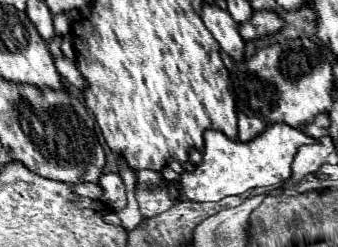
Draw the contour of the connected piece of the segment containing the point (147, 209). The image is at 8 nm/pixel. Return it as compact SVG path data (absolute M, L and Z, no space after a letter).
M138 171L138 181L136 181L136 199L140 205L140 211L144 217L158 215L166 209L170 209L176 203L176 191L170 195L162 189L164 177L158 171Z

